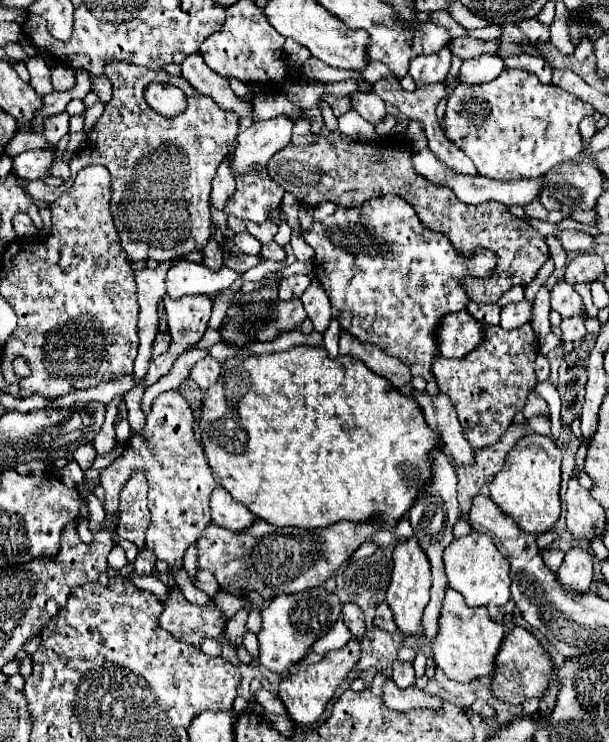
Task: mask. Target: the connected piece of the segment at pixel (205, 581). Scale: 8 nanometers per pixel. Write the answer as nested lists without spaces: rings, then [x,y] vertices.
[[[198,570],[195,577],[195,586],[210,597],[213,597],[220,590],[215,577],[207,570]]]

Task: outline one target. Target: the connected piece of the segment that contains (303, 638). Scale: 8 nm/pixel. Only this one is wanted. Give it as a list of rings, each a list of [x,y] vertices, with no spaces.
[[[311,588],[297,594],[281,594],[269,600],[261,610],[261,630],[257,632],[259,640],[259,662],[267,666],[271,672],[285,674],[291,664],[303,658],[309,646],[319,638],[325,636],[331,626],[341,616],[341,602],[333,592],[325,588]]]

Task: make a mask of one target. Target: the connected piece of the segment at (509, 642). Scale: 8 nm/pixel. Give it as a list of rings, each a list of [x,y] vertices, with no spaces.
[[[513,628],[505,634],[497,658],[495,658],[495,670],[491,674],[491,692],[497,700],[507,704],[523,704],[529,698],[541,698],[551,676],[551,658],[541,646],[541,642],[527,632],[525,628]]]

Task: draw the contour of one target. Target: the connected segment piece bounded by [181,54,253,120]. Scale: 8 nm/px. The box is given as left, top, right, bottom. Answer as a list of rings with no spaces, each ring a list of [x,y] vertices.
[[[193,54],[187,56],[181,64],[183,68],[183,78],[199,92],[205,96],[211,96],[213,102],[219,108],[231,110],[235,112],[239,118],[249,118],[253,120],[253,102],[241,100],[239,96],[233,94],[233,90],[229,88],[229,82],[221,76],[217,76],[203,60],[201,54]]]

